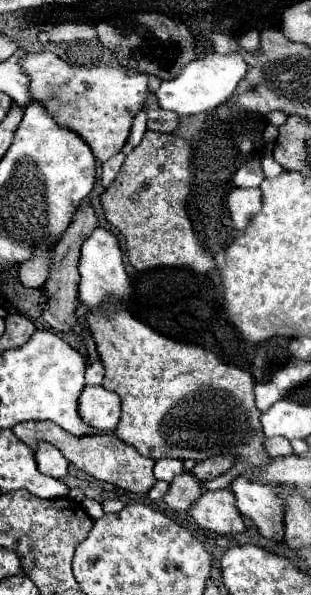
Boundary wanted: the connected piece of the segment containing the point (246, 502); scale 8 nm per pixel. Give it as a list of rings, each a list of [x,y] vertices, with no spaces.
[[[238,476],[230,484],[230,488],[236,496],[236,508],[256,524],[262,536],[272,540],[280,540],[284,536],[284,506],[280,498],[276,498],[274,486],[252,482],[244,476]]]

